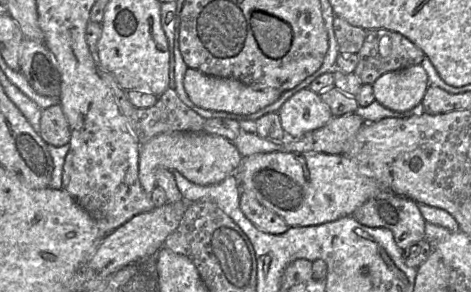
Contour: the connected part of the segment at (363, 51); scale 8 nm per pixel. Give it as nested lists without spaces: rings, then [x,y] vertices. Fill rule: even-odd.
[[[387,29],[365,31],[367,33],[364,43],[357,53],[359,61],[353,72],[362,84],[372,85],[385,73],[419,65],[425,57],[425,53],[420,48],[398,32]]]

